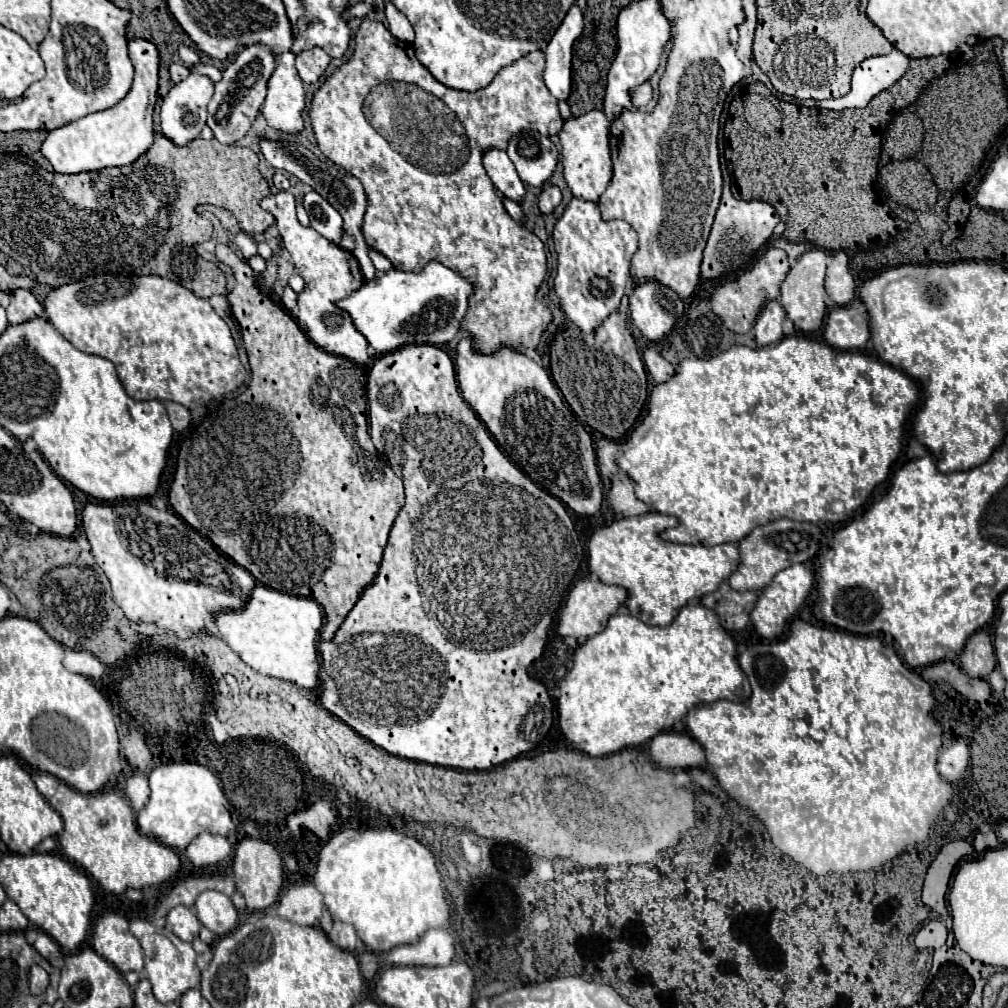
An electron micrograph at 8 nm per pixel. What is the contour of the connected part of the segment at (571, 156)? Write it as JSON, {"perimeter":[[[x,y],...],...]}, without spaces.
{"perimeter":[[[592,110],[578,118],[570,118],[564,122],[560,136],[562,142],[562,164],[564,164],[564,178],[572,194],[580,200],[596,202],[602,192],[608,188],[612,180],[612,160],[610,160],[610,140],[608,140],[610,122],[604,112]]]}

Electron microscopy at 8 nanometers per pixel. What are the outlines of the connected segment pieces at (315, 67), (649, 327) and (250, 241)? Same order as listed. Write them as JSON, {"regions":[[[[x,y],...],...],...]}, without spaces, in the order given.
{"regions":[[[[312,48],[296,56],[296,68],[304,84],[316,84],[328,66],[330,56],[326,56],[326,52],[322,52],[320,48]]],[[[658,282],[636,286],[630,294],[632,324],[650,342],[662,342],[684,314],[678,294]]],[[[240,232],[238,236],[236,236],[236,246],[242,250],[242,254],[246,256],[246,258],[252,258],[252,256],[256,256],[258,252],[256,252],[256,242],[254,242],[254,238],[252,236],[248,236],[248,234],[244,234],[244,232]]]]}

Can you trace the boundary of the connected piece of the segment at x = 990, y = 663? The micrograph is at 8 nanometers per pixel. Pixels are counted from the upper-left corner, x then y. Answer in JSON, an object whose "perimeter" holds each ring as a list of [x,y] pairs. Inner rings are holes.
{"perimeter":[[[976,632],[970,636],[958,660],[970,678],[986,678],[996,668],[996,654],[990,634]]]}

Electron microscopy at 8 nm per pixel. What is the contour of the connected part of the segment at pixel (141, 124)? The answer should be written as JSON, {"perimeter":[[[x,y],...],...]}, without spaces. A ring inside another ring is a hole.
{"perimeter":[[[130,40],[128,44],[130,60],[136,68],[134,84],[128,96],[110,110],[94,112],[74,122],[68,122],[56,130],[50,130],[42,142],[42,156],[54,166],[54,172],[60,174],[80,174],[112,166],[128,166],[136,162],[154,142],[152,112],[156,104],[158,90],[158,50],[148,40]]]}

